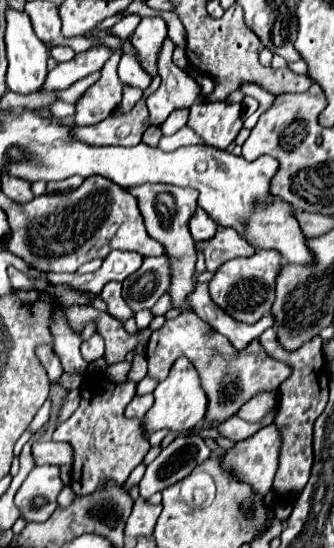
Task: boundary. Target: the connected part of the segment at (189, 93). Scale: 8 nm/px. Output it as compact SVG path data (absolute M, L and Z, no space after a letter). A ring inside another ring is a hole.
M167 37L157 61L158 75L162 83L158 91L154 91L154 95L146 99L150 123L156 127L160 127L172 111L188 109L200 93L200 85L188 73L184 73L184 70L172 63L173 51L174 43Z

